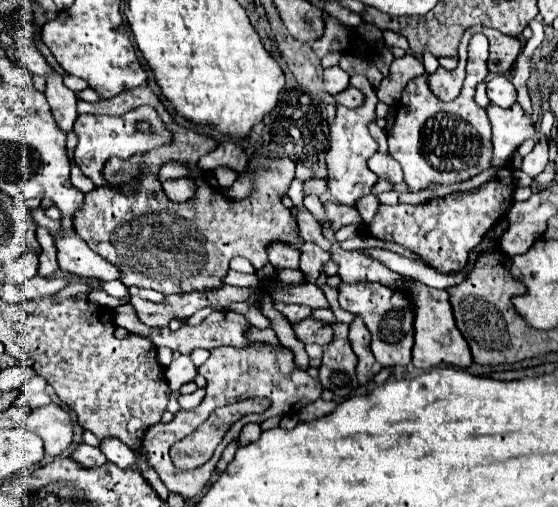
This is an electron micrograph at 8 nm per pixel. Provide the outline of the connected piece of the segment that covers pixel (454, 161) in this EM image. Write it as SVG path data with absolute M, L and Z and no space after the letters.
M475 34L469 48L463 90L451 102L443 102L433 94L429 88L429 74L421 74L405 86L397 108L397 120L389 136L389 154L401 164L409 192L421 192L429 184L465 182L489 168L493 160L489 118L485 108L475 102L475 86L489 74L487 58L487 38Z

